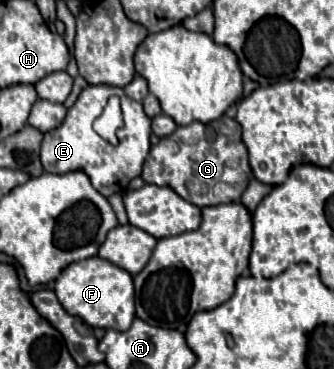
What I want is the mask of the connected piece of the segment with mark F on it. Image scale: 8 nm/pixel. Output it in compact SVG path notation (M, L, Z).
M99 256L67 266L55 280L53 292L71 316L81 318L91 328L113 328L117 332L125 332L135 318L131 274Z

